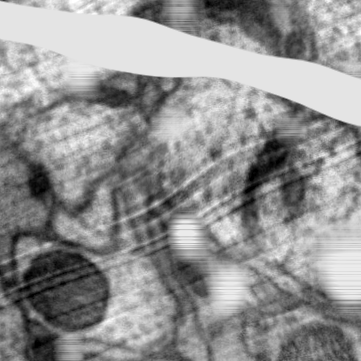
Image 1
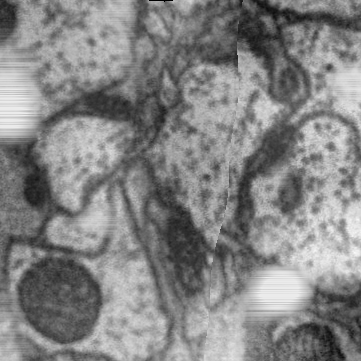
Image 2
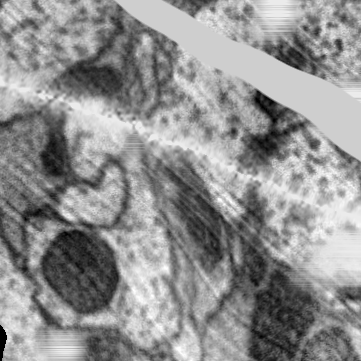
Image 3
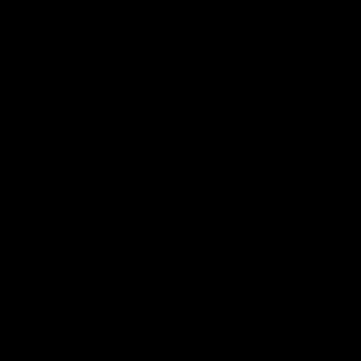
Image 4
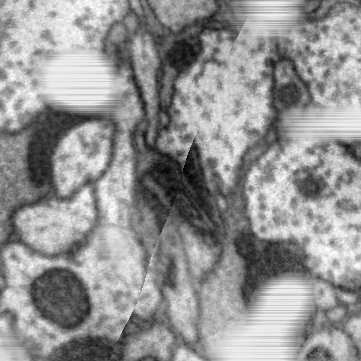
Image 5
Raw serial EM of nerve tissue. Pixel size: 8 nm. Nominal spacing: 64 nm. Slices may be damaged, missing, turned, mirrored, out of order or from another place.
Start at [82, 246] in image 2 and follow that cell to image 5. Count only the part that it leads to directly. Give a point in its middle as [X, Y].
[54, 226]

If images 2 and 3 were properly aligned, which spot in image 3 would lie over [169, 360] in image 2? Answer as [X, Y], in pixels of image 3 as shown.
[177, 350]

